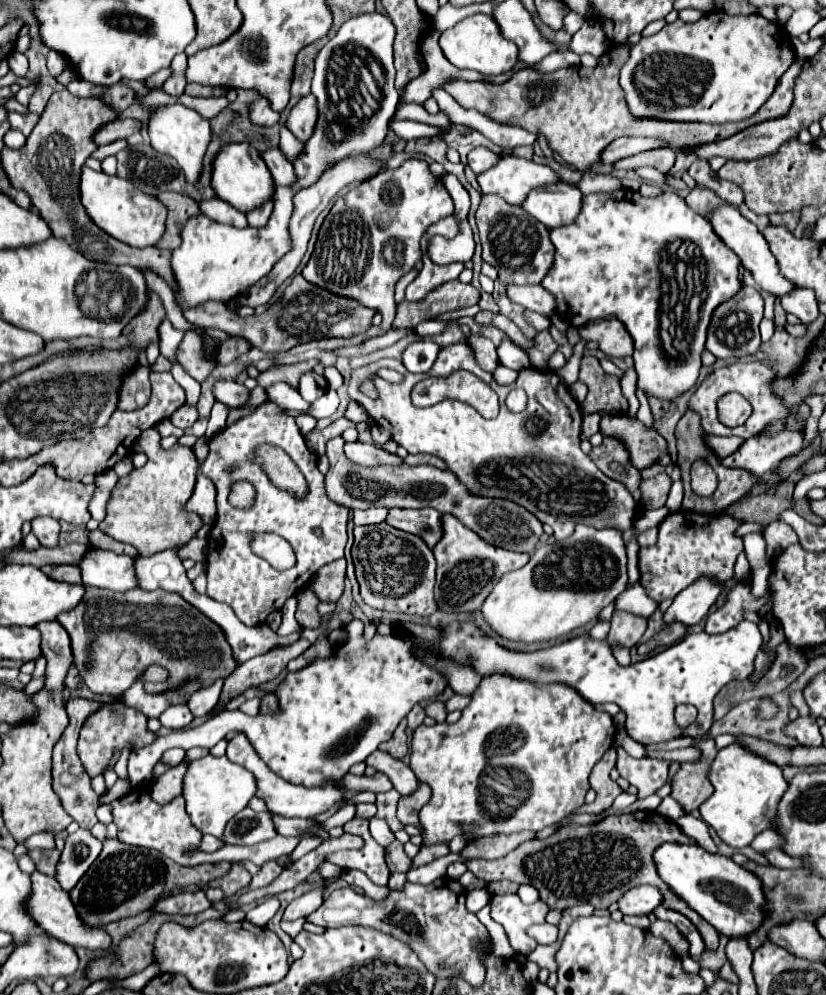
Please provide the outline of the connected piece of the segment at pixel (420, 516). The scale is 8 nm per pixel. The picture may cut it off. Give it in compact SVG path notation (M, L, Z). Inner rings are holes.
M392 508L388 512L386 522L398 530L406 530L410 534L422 536L422 540L426 540L426 544L430 548L434 548L442 536L440 518L442 518L442 514L434 508L420 508L420 510Z

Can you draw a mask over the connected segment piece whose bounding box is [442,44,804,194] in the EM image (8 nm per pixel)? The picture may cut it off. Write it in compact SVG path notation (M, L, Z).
M620 46L612 50L612 64L610 66L596 66L596 68L584 68L584 66L572 66L562 68L550 74L538 74L530 68L516 72L508 82L494 86L488 82L466 82L466 80L452 80L446 82L442 88L464 108L476 108L478 112L486 114L488 118L500 122L500 124L514 124L522 126L534 134L544 134L548 138L550 148L560 154L570 166L582 172L582 180L578 182L578 188L582 194L594 194L594 192L614 192L622 188L620 180L612 174L596 174L590 168L600 162L600 156L604 148L626 134L632 136L650 136L666 140L674 146L690 148L698 144L708 144L712 140L724 140L734 136L736 132L750 128L764 120L782 118L788 114L792 106L792 88L794 80L804 64L804 60L794 60L794 64L784 72L782 80L778 82L774 90L774 96L769 98L760 107L750 120L742 120L738 124L670 124L662 120L634 120L626 108L626 100L622 96L622 88L618 84L618 72L628 58L630 46Z

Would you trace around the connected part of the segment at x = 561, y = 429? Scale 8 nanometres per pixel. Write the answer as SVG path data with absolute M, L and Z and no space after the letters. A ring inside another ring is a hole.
M464 342L444 346L444 350L440 350L440 354L438 354L438 360L430 368L430 372L426 372L426 376L434 376L434 378L444 376L446 378L456 370L472 372L480 380L486 380L490 384L490 388L498 394L500 414L494 420L482 418L480 414L476 414L476 410L470 404L460 402L460 400L440 400L438 404L434 404L430 408L416 408L410 400L410 392L416 386L416 382L420 382L424 378L424 374L408 372L404 368L404 364L400 360L394 360L394 358L386 358L386 360L380 360L376 364L370 364L370 366L356 368L352 372L352 378L350 378L350 384L348 384L348 396L352 400L360 402L368 410L368 414L376 420L376 424L388 428L394 436L394 442L404 446L410 454L422 454L424 452L424 454L434 454L434 456L442 458L448 464L448 470L456 474L456 478L468 488L470 494L486 496L486 498L504 498L504 500L512 500L512 502L520 504L522 508L532 512L542 524L550 524L554 534L556 534L556 540L564 540L564 538L572 536L574 526L578 522L588 524L588 526L598 526L598 528L614 526L614 528L624 528L624 530L632 526L632 520L638 514L638 502L630 496L630 492L626 492L624 484L618 484L616 480L604 476L596 468L596 464L590 460L590 456L580 450L582 414L578 410L578 404L574 400L566 398L566 394L570 394L570 392L568 392L568 386L564 386L564 382L560 380L558 374L540 372L536 368L522 370L516 384L512 384L512 386L518 386L518 388L526 390L528 408L522 414L514 416L504 404L504 400L506 400L512 386L498 386L494 382L492 374L482 372L478 368L478 364L474 364L474 356L470 352L470 346L466 346ZM384 366L400 370L400 374L404 374L404 382L402 384L388 384L386 380L382 380L378 376L378 368L384 368ZM368 376L376 376L376 388L380 390L380 400L370 400L368 396L364 396L358 390L358 384Z

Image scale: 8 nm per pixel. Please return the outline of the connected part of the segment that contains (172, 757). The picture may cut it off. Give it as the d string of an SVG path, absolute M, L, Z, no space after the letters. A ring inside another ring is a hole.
M170 748L166 752L166 756L162 756L162 762L168 762L170 766L178 766L184 760L184 756L186 756L186 750L182 750L182 748Z

